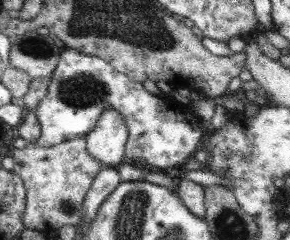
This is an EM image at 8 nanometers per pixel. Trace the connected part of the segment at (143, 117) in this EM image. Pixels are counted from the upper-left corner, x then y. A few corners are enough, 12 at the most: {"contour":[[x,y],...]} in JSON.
{"contour":[[66,47],[33,110],[39,146],[85,137],[105,109],[128,162],[180,166],[201,121],[102,57]]}

